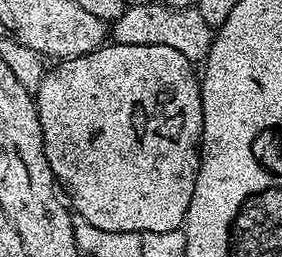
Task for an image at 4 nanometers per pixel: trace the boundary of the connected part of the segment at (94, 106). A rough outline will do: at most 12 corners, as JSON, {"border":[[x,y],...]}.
{"border":[[105,43],[34,90],[102,231],[183,226],[202,95],[174,47]]}

